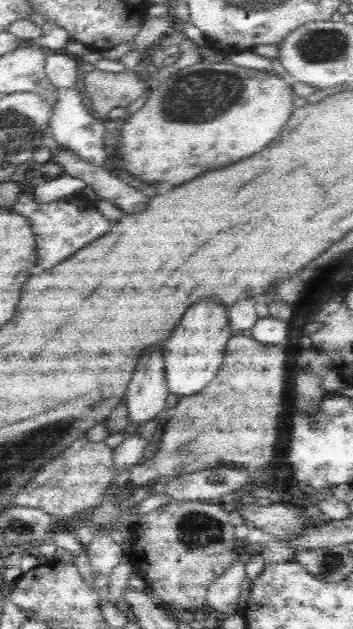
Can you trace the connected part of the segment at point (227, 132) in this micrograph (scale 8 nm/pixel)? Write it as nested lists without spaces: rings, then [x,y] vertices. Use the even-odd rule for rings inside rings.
[[[228,60],[213,63],[202,61],[183,68],[154,83],[145,104],[128,116],[121,129],[121,165],[144,183],[168,181],[170,185],[180,185],[206,171],[252,157],[266,149],[288,121],[296,98],[291,84],[289,77],[280,76],[272,68],[258,71],[238,67]]]

